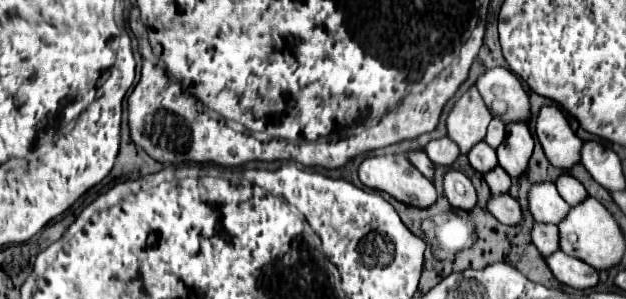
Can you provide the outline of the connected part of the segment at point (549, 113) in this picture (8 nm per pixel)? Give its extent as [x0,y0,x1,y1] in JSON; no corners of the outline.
[535,106,581,172]

